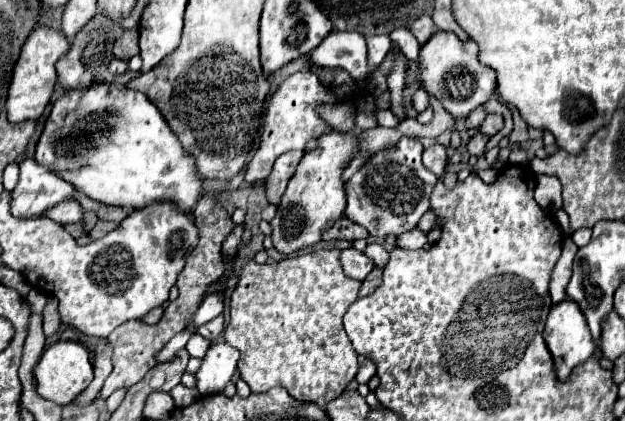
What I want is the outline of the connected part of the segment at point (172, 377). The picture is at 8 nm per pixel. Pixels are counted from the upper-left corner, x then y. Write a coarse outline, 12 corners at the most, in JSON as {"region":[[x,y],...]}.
{"region":[[188,351],[174,355],[172,361],[160,363],[166,381],[162,391],[172,391],[186,371]]}

